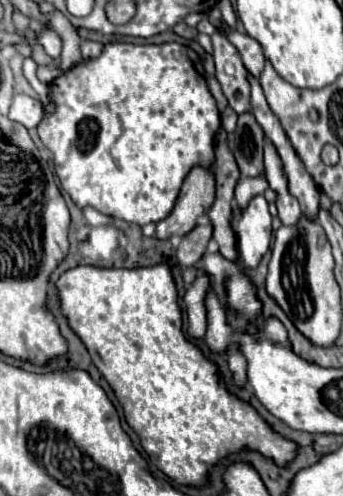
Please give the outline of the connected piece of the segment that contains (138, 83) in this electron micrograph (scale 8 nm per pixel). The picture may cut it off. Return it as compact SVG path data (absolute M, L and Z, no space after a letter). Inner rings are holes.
M172 42L172 44L140 44L140 46L138 44L106 44L98 58L84 60L78 66L70 68L68 72L62 72L50 84L50 100L54 102L56 112L42 120L42 124L38 126L38 136L40 136L42 144L54 154L54 166L56 166L56 174L60 178L60 184L70 194L70 198L74 200L74 204L78 208L92 206L102 214L110 214L114 218L120 218L120 220L126 220L126 222L132 222L138 226L144 226L150 222L160 222L174 208L174 198L178 198L178 190L182 186L182 176L186 178L194 166L210 168L214 162L214 136L220 128L220 112L218 112L214 96L208 90L202 62L200 62L198 54L188 46L182 46L176 42Z

